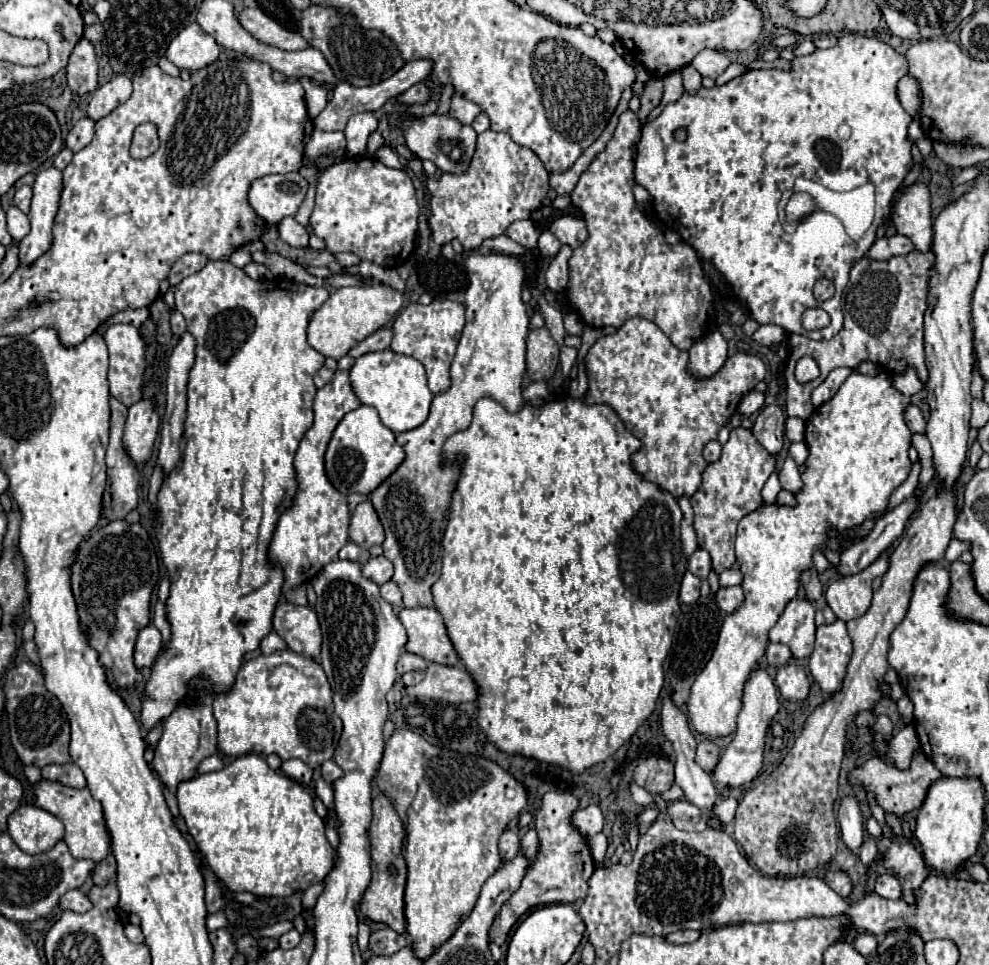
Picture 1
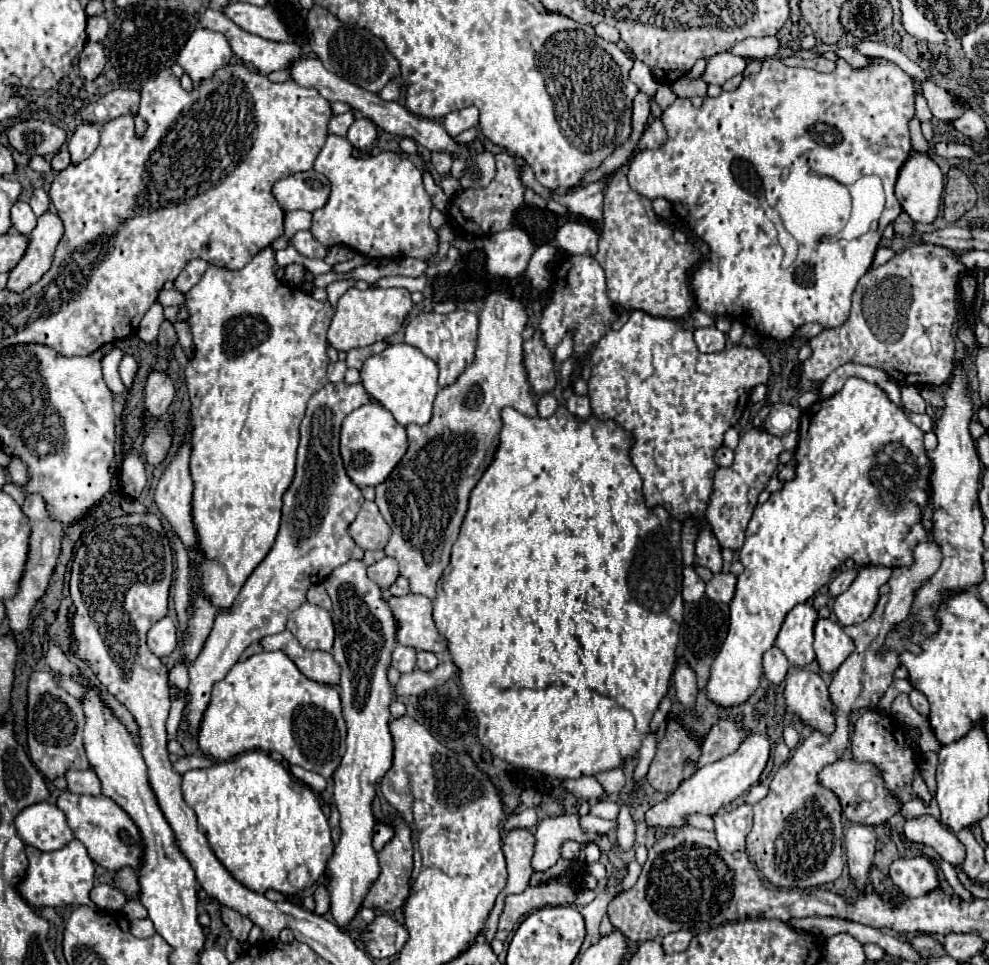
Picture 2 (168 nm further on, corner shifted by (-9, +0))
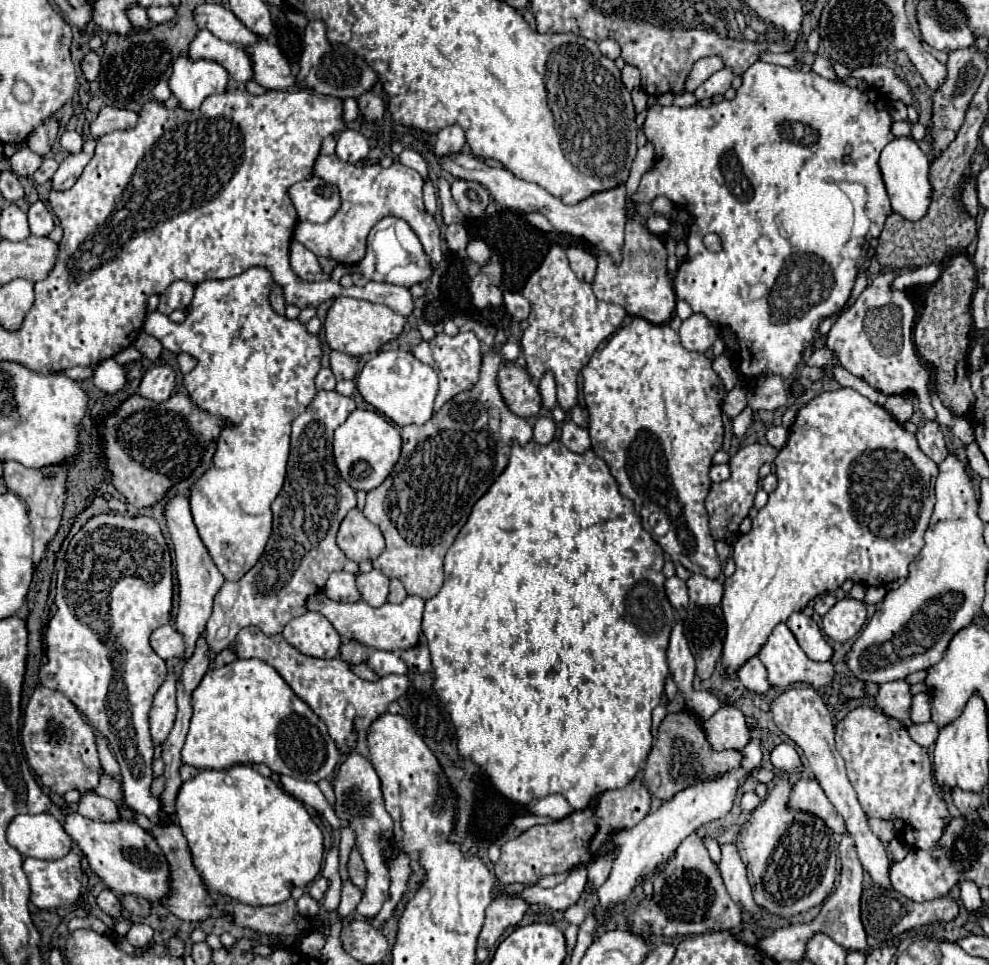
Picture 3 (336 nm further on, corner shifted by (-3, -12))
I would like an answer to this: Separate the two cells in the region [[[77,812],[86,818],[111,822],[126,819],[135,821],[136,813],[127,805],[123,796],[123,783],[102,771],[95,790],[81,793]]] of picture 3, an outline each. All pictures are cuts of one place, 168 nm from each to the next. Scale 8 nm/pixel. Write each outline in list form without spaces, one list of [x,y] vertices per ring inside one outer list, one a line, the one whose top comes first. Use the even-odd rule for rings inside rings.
[[[102,771],[99,777],[98,786],[96,786],[93,792],[96,792],[96,794],[102,796],[103,798],[112,800],[112,802],[114,802],[114,804],[117,806],[121,819],[135,821],[135,811],[132,811],[132,809],[125,805],[122,781],[114,778],[114,776],[106,773],[106,771]]]
[[[93,791],[81,793],[80,801],[78,801],[77,805],[77,812],[86,818],[102,822],[121,819],[116,804],[112,800],[103,798]]]

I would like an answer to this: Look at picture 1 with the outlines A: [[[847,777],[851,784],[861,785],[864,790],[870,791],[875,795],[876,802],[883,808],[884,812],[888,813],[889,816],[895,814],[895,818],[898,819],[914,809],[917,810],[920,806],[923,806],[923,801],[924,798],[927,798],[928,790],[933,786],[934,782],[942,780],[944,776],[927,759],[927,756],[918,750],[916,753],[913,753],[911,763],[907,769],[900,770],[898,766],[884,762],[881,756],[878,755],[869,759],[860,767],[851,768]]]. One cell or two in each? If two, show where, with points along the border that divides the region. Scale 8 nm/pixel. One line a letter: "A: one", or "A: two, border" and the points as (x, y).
A: one

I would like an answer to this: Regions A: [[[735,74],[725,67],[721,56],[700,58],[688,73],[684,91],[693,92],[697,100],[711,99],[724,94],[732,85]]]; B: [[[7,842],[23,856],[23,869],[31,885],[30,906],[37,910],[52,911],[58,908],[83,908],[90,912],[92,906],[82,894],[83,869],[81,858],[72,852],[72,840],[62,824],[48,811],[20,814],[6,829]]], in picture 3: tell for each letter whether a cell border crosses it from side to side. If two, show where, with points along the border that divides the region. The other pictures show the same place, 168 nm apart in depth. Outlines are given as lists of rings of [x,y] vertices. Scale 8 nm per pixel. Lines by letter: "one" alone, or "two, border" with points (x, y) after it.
A: two, border (724, 67), (712, 73), (693, 93)
B: two, border (71, 851), (57, 859), (23, 857)

